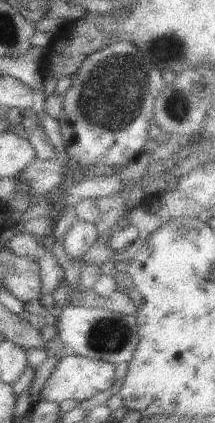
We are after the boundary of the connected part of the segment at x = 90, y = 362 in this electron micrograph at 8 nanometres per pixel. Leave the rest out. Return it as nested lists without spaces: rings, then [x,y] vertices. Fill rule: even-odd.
[[[67,353],[59,360],[46,380],[37,400],[61,403],[64,400],[90,400],[94,394],[108,390],[116,382],[116,366],[104,360],[89,359],[80,355]]]

